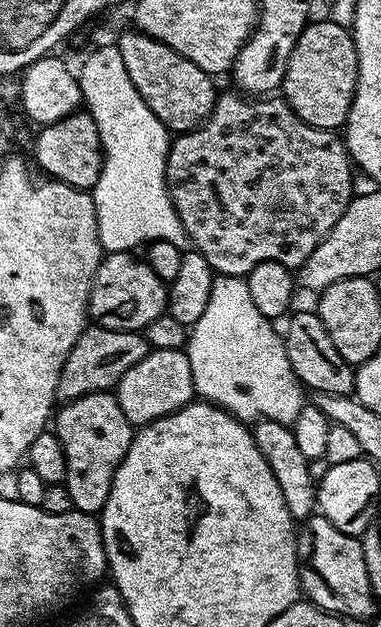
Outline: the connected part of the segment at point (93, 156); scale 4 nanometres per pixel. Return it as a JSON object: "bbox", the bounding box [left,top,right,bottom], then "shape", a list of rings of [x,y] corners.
{"bbox":[35,112,103,191],"shape":[[[76,112],[60,122],[42,127],[35,138],[35,158],[44,175],[78,190],[90,191],[103,171],[103,145],[97,124],[90,112]]]}

